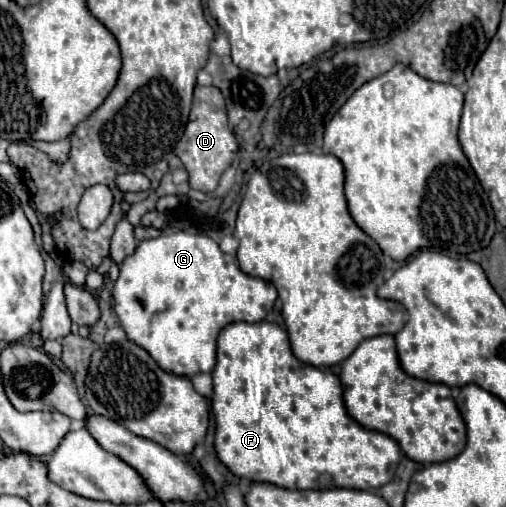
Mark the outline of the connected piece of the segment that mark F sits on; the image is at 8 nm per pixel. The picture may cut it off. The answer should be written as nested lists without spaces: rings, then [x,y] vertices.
[[[227,324],[217,340],[217,364],[211,376],[211,408],[217,424],[215,452],[217,458],[235,476],[247,478],[249,482],[267,482],[289,490],[375,490],[393,478],[401,458],[399,444],[387,434],[365,430],[351,416],[347,416],[339,378],[329,370],[297,360],[291,352],[287,334],[277,324]]]

